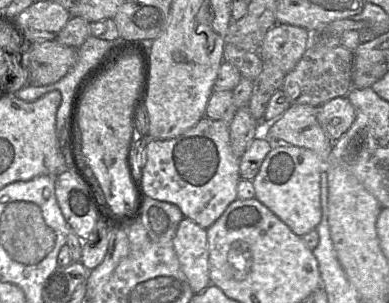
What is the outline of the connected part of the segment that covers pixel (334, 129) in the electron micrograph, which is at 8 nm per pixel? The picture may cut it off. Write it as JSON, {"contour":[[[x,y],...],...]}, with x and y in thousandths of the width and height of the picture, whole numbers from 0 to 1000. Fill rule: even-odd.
{"contour":[[[892,317],[864,320],[815,353],[815,396],[841,452],[861,469],[905,413],[913,363]]]}

